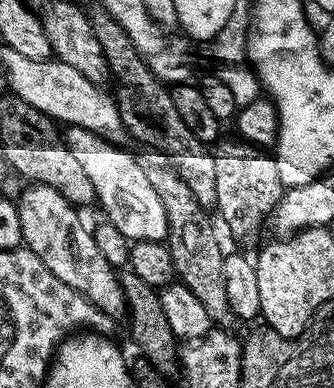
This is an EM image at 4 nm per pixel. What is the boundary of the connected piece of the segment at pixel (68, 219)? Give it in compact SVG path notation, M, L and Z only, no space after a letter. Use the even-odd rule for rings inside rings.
M32 184L25 188L28 189L21 194L20 200L18 199L23 247L28 248L34 254L38 254L38 258L42 258L46 270L50 270L50 274L54 274L54 278L58 278L60 281L66 282L66 286L78 290L78 294L85 296L99 312L106 313L110 318L116 318L120 315L123 317L126 307L117 269L112 268L110 262L106 262L102 250L98 250L89 225L84 225L80 221L79 214L76 213L79 212L77 205L71 204L66 197L58 194L58 190L54 190L45 184Z

